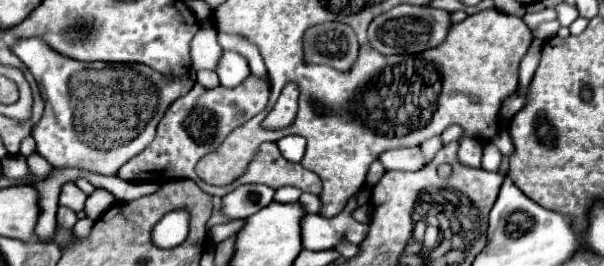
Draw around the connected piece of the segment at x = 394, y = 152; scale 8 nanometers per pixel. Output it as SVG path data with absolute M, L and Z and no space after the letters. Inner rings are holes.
M409 147L409 149L391 149L379 155L381 165L391 171L417 171L419 167L423 167L423 157L419 153L419 147Z

